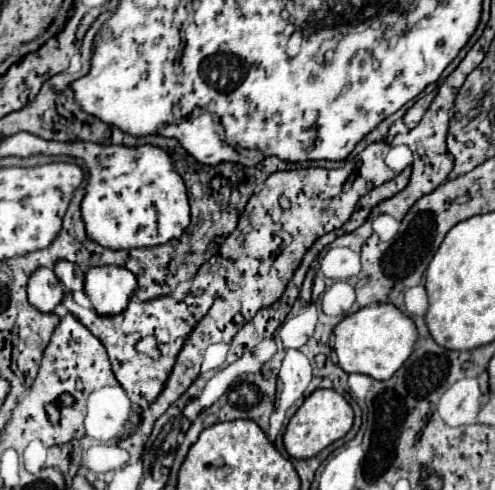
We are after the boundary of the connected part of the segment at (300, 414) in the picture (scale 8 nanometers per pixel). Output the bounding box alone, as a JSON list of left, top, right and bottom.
[284,389,354,459]

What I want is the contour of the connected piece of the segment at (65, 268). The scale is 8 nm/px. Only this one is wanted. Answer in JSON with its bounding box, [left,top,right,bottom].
[54,261,84,293]

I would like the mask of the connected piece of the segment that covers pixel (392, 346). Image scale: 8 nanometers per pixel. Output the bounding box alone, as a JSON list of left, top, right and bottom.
[334,303,418,381]

